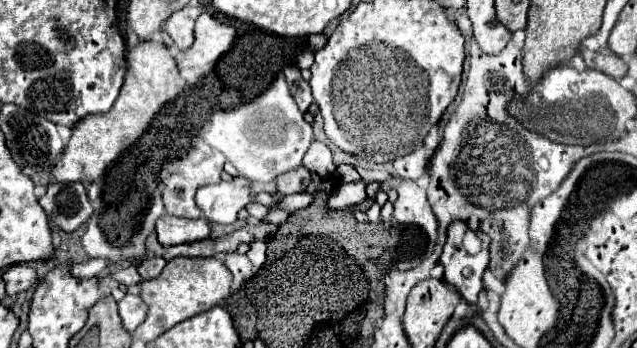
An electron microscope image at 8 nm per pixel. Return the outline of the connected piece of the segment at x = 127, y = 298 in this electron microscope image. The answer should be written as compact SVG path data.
M125 294L119 302L119 316L123 320L125 330L135 332L135 328L147 318L147 304L141 300L141 296Z

